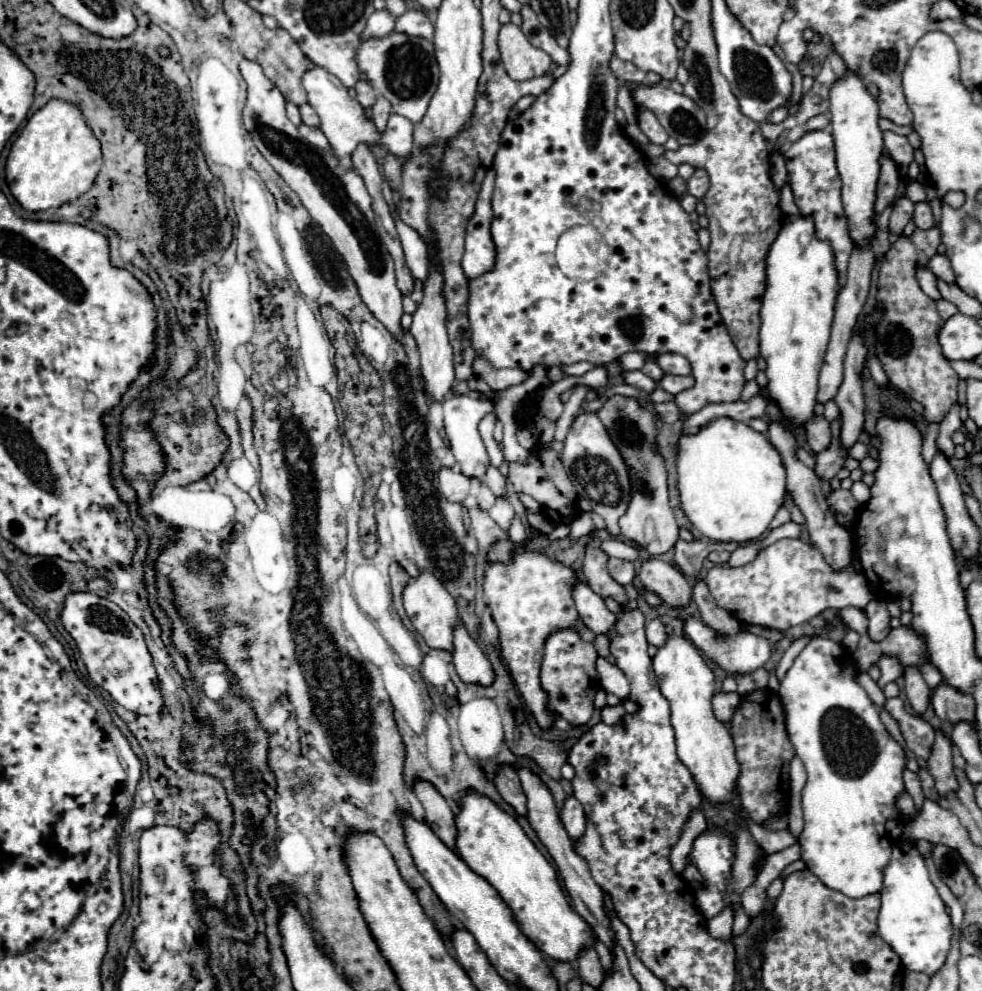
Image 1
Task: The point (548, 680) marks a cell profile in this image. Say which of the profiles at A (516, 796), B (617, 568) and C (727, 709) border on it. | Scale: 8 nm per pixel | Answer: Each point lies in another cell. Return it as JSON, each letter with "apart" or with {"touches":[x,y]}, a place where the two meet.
{"A":"apart","B":"apart","C":"apart"}

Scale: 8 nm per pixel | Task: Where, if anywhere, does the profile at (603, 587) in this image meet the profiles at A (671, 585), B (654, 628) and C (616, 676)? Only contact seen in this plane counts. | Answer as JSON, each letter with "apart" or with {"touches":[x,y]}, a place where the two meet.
{"A":"apart","B":"apart","C":"apart"}

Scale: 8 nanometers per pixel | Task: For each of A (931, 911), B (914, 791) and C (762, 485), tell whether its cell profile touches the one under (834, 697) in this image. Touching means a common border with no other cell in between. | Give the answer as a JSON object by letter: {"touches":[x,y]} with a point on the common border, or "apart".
{"A":{"touches":[885,869]},"B":{"touches":[904,781]},"C":"apart"}

